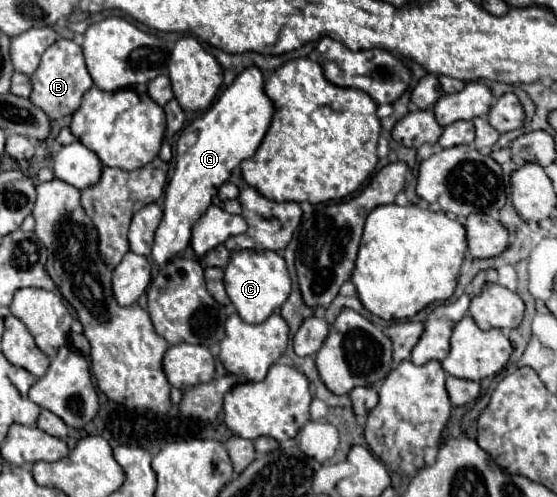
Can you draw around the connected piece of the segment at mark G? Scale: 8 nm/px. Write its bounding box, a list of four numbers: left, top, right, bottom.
[151,66,273,264]

